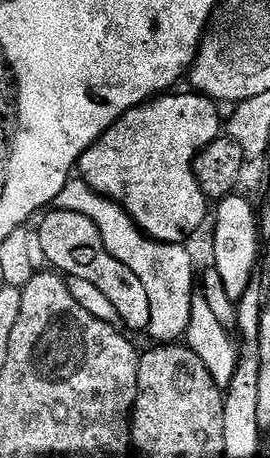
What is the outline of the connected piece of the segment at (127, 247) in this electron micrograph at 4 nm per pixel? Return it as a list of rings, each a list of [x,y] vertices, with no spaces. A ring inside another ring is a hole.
[[[80,178],[70,179],[69,184],[63,186],[56,198],[55,208],[58,212],[83,214],[95,222],[103,238],[103,246],[111,258],[123,262],[123,266],[127,266],[127,270],[131,270],[131,274],[143,282],[143,290],[147,290],[147,298],[151,302],[148,335],[153,335],[157,340],[180,341],[191,322],[191,302],[195,291],[193,256],[188,252],[188,247],[185,244],[160,244],[157,240],[150,240],[122,208],[92,192]]]

